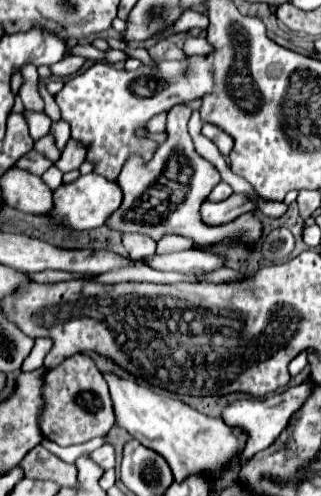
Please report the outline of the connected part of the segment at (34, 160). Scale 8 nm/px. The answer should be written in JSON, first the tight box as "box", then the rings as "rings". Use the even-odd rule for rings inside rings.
{"box":[16,149,54,175],"rings":[[[32,149],[30,153],[26,153],[18,163],[16,163],[16,167],[20,167],[20,169],[26,169],[26,171],[30,171],[30,173],[34,173],[34,175],[42,175],[46,169],[50,169],[54,165],[54,161],[50,161],[48,157],[44,157],[42,153],[38,153],[36,149]]]}

